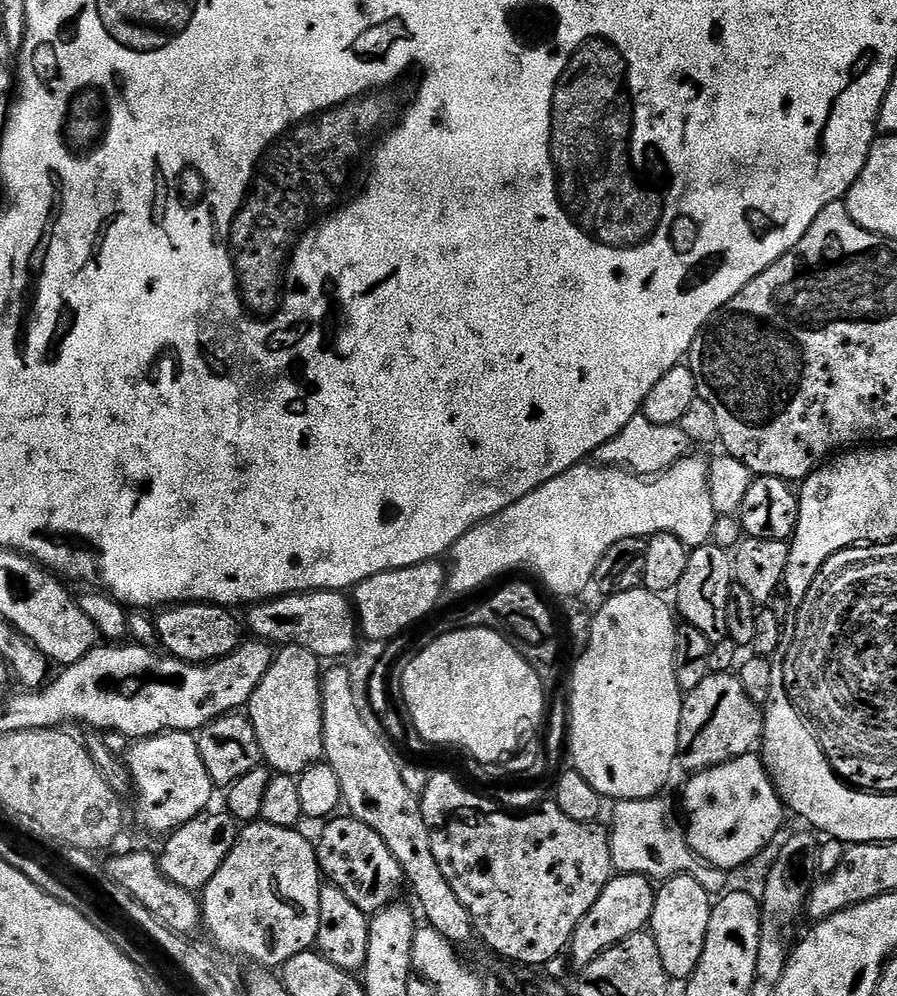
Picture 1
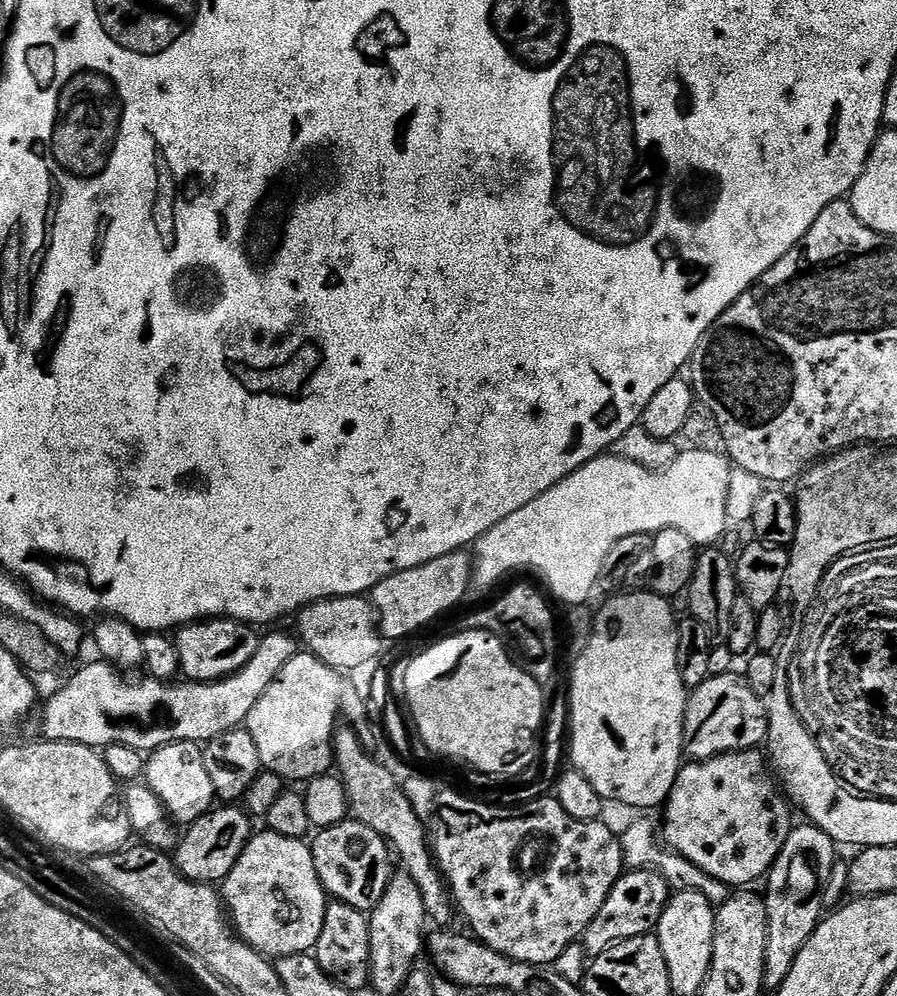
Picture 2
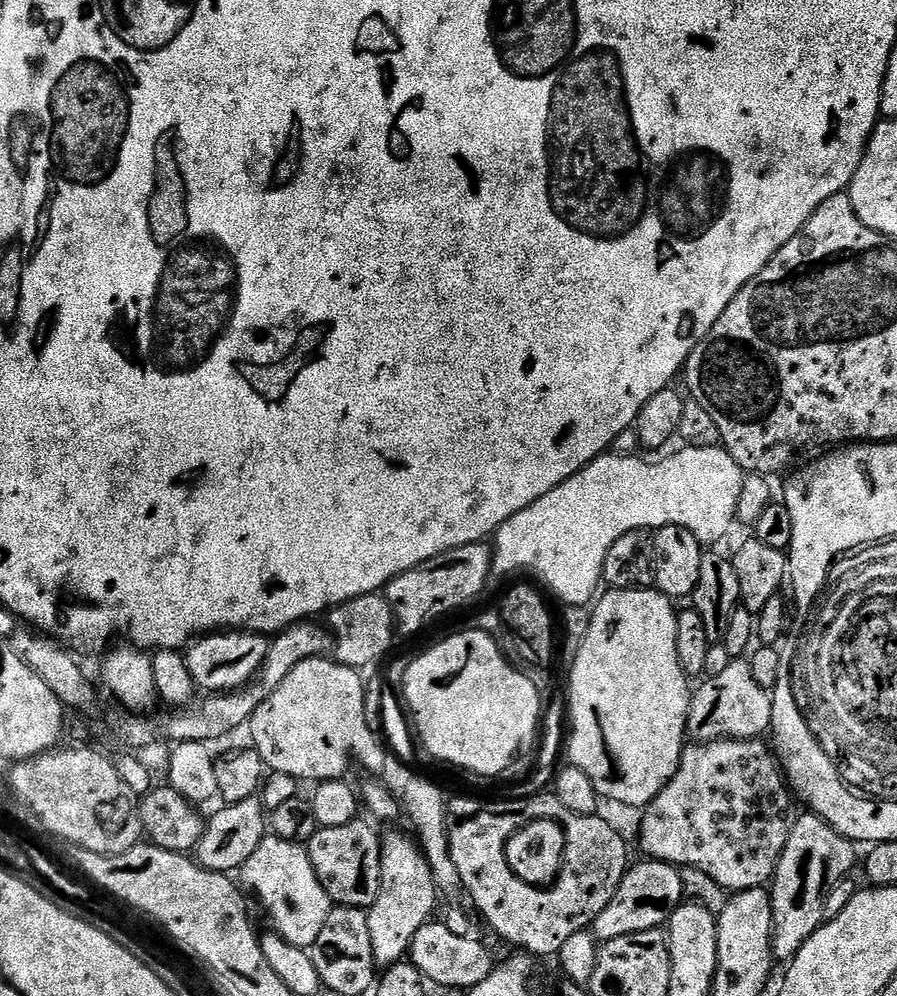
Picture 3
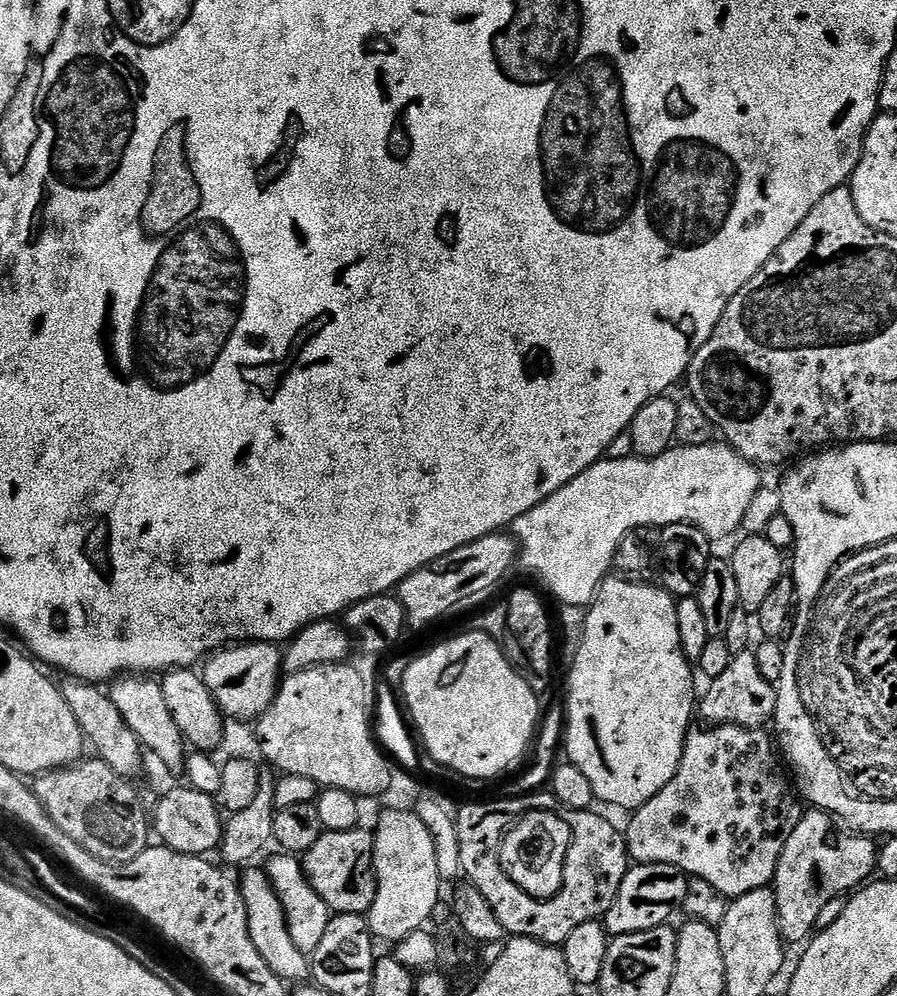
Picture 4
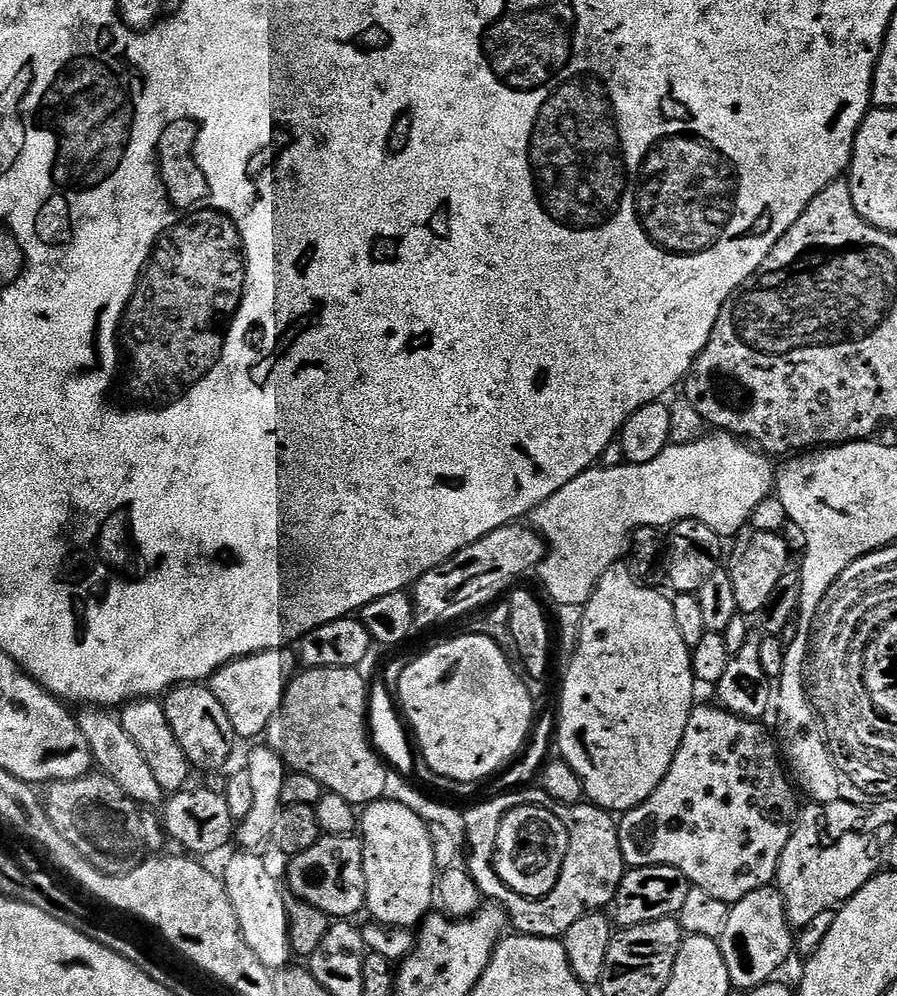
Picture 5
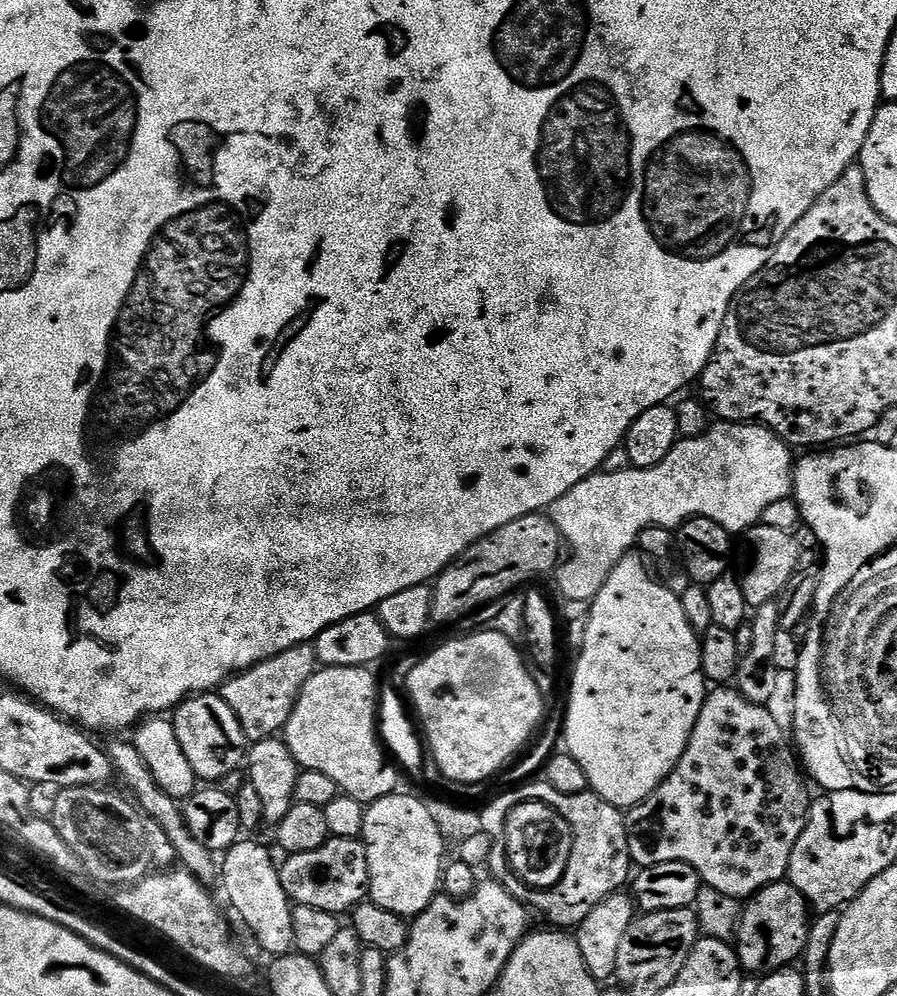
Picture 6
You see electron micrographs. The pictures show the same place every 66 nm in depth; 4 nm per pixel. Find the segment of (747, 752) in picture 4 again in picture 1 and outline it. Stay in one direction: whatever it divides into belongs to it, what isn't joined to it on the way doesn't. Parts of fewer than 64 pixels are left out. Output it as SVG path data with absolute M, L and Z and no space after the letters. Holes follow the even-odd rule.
M749 754L747 756L739 756L733 760L728 760L724 764L719 764L713 768L706 768L702 772L689 775L687 777L688 785L684 788L684 808L688 811L688 820L686 819L686 835L688 844L692 848L692 853L697 856L705 865L711 866L725 874L731 874L735 868L744 868L751 860L756 860L764 852L764 847L779 834L784 828L784 816L786 817L786 809L783 800L780 799L779 792L776 791L772 780L768 776L768 772L764 768L764 761L759 755Z

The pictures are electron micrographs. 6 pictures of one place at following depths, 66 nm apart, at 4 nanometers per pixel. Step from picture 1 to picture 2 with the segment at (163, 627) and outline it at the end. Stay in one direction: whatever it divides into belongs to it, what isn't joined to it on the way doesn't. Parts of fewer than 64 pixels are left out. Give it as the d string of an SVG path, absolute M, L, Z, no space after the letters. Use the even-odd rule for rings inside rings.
M209 618L197 620L185 624L175 633L176 649L178 650L178 662L180 672L188 680L221 680L230 674L234 674L242 668L254 656L260 645L260 636L255 627L243 624L241 620L229 620L227 618Z

